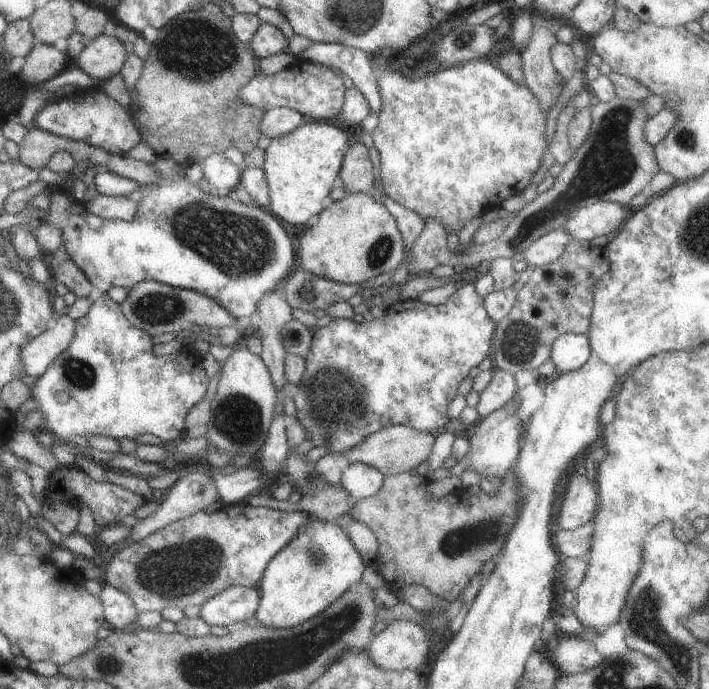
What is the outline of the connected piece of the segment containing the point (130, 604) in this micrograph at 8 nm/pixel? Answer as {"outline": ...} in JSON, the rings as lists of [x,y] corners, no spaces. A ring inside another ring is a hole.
{"outline":[[[103,584],[99,597],[102,601],[105,620],[112,629],[126,628],[128,624],[135,622],[139,611],[130,595],[113,586]]]}

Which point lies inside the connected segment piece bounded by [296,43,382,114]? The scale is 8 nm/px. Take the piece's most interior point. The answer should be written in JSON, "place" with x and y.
{"place":[355,63]}

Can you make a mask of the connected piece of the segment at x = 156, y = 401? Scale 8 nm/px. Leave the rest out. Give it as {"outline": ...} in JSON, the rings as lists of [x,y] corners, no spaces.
{"outline":[[[100,293],[95,296],[89,311],[75,322],[75,335],[74,340],[70,343],[70,346],[66,348],[58,358],[52,363],[52,366],[41,374],[34,384],[31,390],[31,397],[36,399],[38,402],[38,410],[42,410],[44,413],[44,426],[52,432],[52,434],[59,437],[62,442],[69,444],[69,438],[72,435],[80,434],[80,436],[92,436],[92,435],[104,435],[116,440],[120,438],[130,438],[135,439],[144,433],[154,434],[158,436],[162,441],[175,440],[176,438],[183,437],[184,422],[190,408],[192,408],[196,403],[203,400],[206,394],[206,389],[209,384],[209,377],[204,372],[202,368],[203,357],[200,353],[193,350],[186,350],[171,355],[162,355],[155,351],[154,338],[148,334],[145,330],[139,329],[134,326],[128,319],[122,314],[122,309],[119,307],[119,303],[114,302],[110,295]]]}

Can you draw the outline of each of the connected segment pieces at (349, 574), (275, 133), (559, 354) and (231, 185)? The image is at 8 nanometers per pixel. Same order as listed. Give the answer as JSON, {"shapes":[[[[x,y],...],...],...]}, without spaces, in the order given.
{"shapes":[[[[310,518],[269,560],[258,583],[261,594],[254,620],[272,628],[292,628],[320,614],[352,585],[358,584],[366,563],[362,555],[335,521]]],[[[288,107],[267,110],[260,119],[259,131],[270,139],[284,136],[304,122],[300,113]]],[[[564,333],[554,342],[550,360],[560,373],[580,368],[590,358],[590,343],[586,333]]],[[[214,153],[202,162],[205,178],[215,190],[226,187],[234,191],[239,186],[244,169],[237,167],[224,154]]]]}

